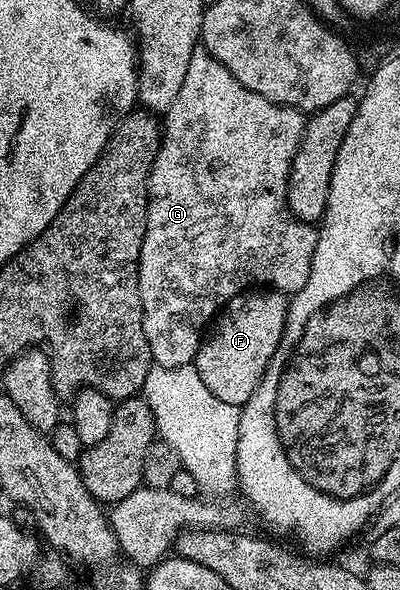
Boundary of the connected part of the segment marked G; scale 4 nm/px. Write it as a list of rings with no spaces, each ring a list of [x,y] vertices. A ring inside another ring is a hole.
[[[205,48],[195,50],[192,60],[188,62],[188,73],[184,76],[180,93],[164,112],[162,147],[159,148],[150,169],[150,203],[146,209],[144,244],[140,248],[138,261],[138,287],[142,300],[144,336],[148,340],[150,357],[157,365],[164,368],[191,365],[198,354],[199,346],[202,345],[204,331],[211,325],[212,319],[222,307],[237,294],[258,287],[280,290],[287,296],[293,296],[297,290],[304,288],[304,284],[308,284],[312,272],[312,256],[316,252],[318,243],[318,230],[311,223],[295,218],[286,209],[286,185],[290,179],[292,160],[296,156],[298,145],[302,142],[305,132],[306,118],[302,111],[294,110],[290,106],[281,106],[260,96],[260,92],[252,92],[252,88],[244,88],[244,84],[240,84],[240,80],[236,80],[236,76],[232,76],[232,72],[228,72],[228,68],[224,68],[224,64],[220,64],[220,60],[212,57]]]

